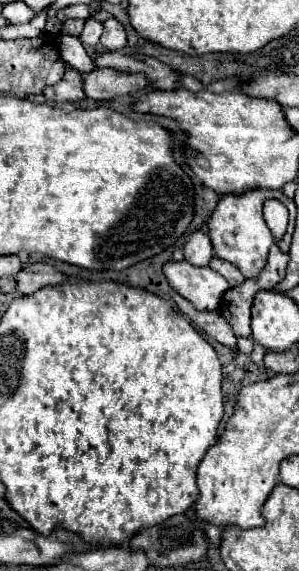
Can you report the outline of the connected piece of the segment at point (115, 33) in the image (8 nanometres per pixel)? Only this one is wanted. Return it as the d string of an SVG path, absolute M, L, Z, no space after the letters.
M116 18L104 20L104 34L100 38L100 44L106 50L118 50L118 48L126 46L126 32Z

